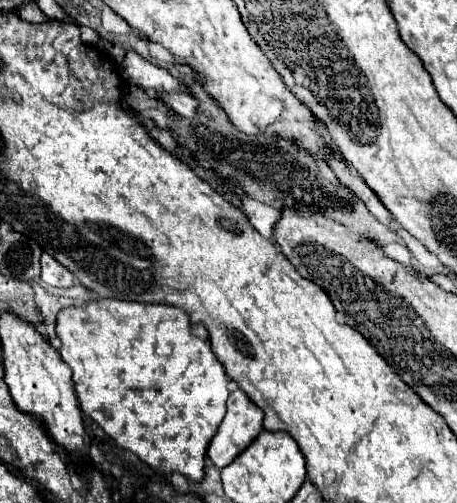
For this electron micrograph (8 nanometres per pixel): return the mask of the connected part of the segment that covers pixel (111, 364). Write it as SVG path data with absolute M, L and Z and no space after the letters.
M101 299L101 301L89 301L83 303L79 307L69 307L63 309L57 317L57 337L61 339L61 349L59 349L59 357L63 363L67 363L73 371L73 385L75 385L75 395L79 399L81 411L93 421L97 423L109 439L113 439L121 449L131 451L133 455L137 455L145 465L149 465L153 471L161 473L161 475L171 475L175 471L179 471L181 475L185 475L191 481L201 481L203 479L203 467L205 467L205 457L207 457L207 447L211 443L211 439L215 437L215 431L225 415L225 401L229 397L227 391L227 375L223 365L219 363L219 359L215 357L215 353L211 351L209 345L209 333L203 325L193 325L189 323L189 317L171 305L145 305L145 303L135 303L135 301L115 301L115 299Z

